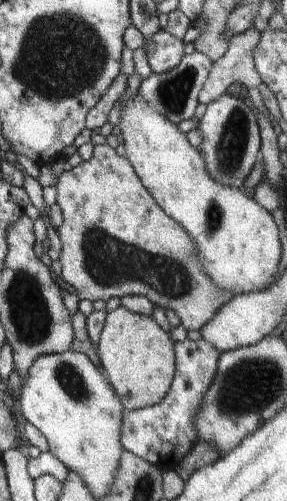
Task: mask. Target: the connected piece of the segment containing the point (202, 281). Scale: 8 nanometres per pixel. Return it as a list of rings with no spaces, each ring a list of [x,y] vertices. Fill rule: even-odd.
[[[94,145],[94,156],[89,161],[83,161],[76,168],[72,168],[70,172],[64,172],[59,177],[57,189],[57,200],[56,203],[62,209],[62,215],[64,215],[64,223],[62,226],[57,228],[57,234],[60,236],[62,241],[62,252],[59,257],[60,264],[62,264],[62,279],[65,282],[74,287],[77,298],[87,299],[90,303],[96,300],[109,301],[111,298],[120,298],[129,295],[141,295],[147,297],[156,307],[161,306],[165,309],[174,310],[182,325],[189,330],[200,331],[208,322],[211,322],[215,315],[233,298],[234,294],[229,291],[219,288],[209,277],[203,263],[199,260],[199,254],[197,253],[197,243],[190,234],[184,231],[184,228],[173,220],[164,210],[156,203],[156,200],[150,195],[150,192],[144,188],[138,176],[135,174],[133,167],[126,157],[118,156],[115,150],[109,145]]]

